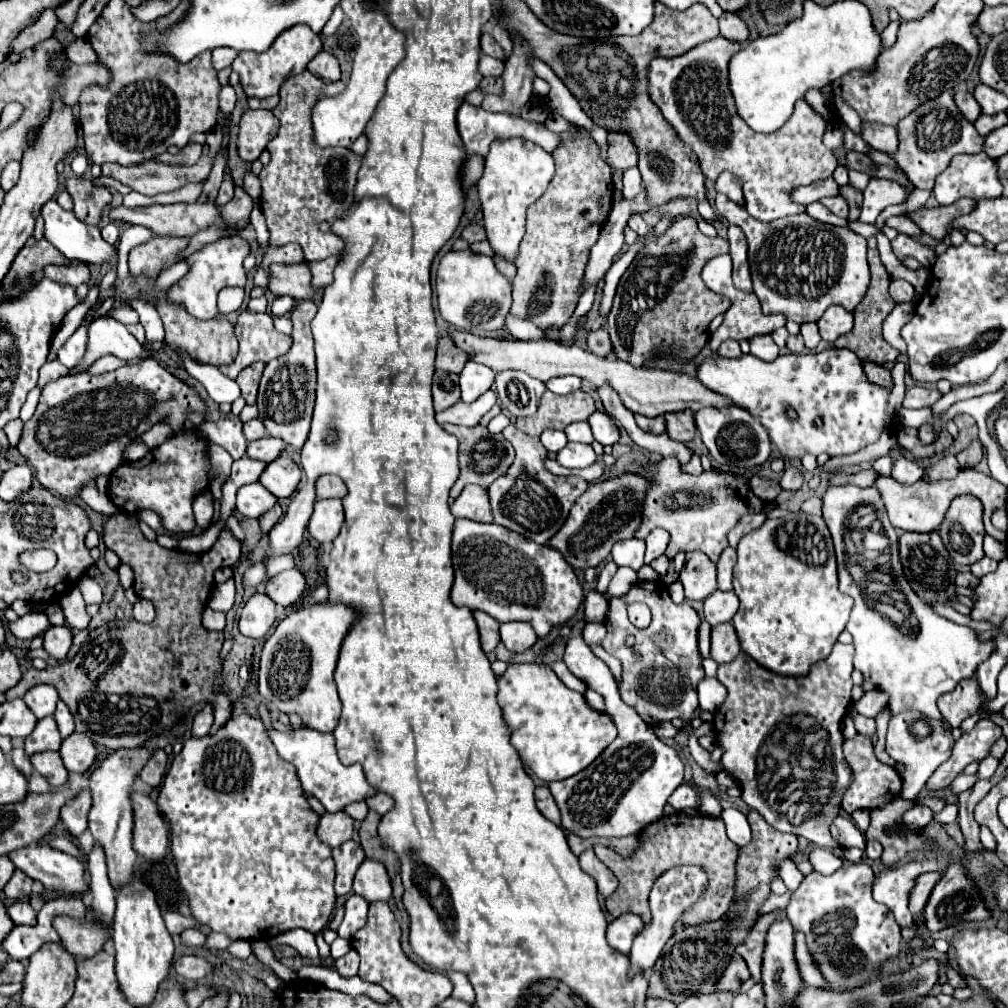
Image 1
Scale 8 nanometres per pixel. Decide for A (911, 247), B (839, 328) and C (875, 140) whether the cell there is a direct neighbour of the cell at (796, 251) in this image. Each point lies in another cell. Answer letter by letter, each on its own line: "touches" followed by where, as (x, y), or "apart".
A: apart
B: touches (834, 305)
C: apart

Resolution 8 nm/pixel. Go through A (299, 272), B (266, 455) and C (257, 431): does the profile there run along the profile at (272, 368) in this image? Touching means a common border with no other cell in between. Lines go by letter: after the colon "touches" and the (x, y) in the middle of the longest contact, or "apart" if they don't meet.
A: touches (307, 299)
B: touches (280, 439)
C: touches (263, 425)

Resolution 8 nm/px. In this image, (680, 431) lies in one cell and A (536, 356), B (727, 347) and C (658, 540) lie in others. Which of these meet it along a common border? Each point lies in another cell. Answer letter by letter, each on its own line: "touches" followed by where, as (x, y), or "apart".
A: touches (680, 411)
B: apart
C: apart

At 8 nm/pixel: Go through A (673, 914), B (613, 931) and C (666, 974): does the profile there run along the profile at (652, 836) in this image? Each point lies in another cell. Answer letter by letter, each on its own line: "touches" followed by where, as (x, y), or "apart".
A: touches (686, 908)
B: touches (632, 913)
C: touches (736, 878)

